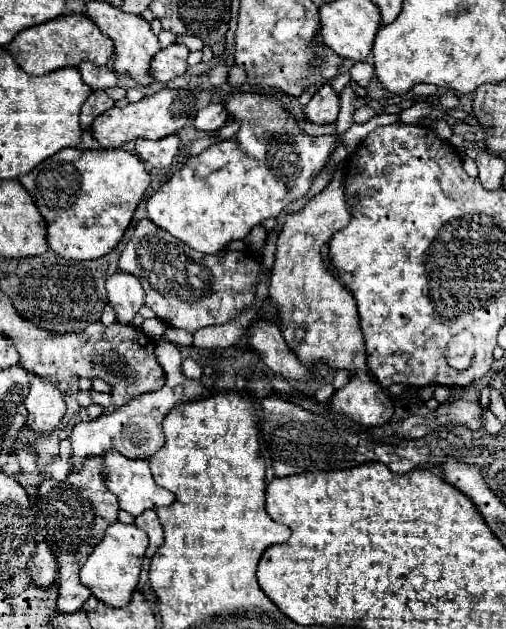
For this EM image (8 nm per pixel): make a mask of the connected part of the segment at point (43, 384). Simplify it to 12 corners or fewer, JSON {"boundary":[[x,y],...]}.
{"boundary":[[35,375],[27,427],[51,435],[65,415],[59,387]]}

